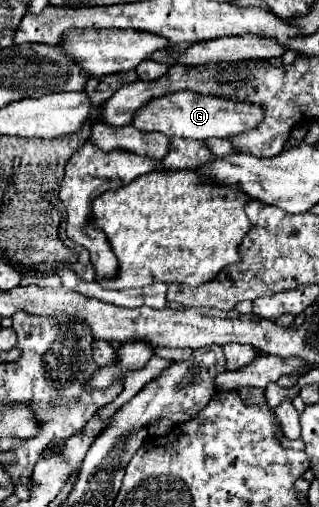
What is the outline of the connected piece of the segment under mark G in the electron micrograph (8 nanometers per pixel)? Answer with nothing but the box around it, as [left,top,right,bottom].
[133,90,265,140]

